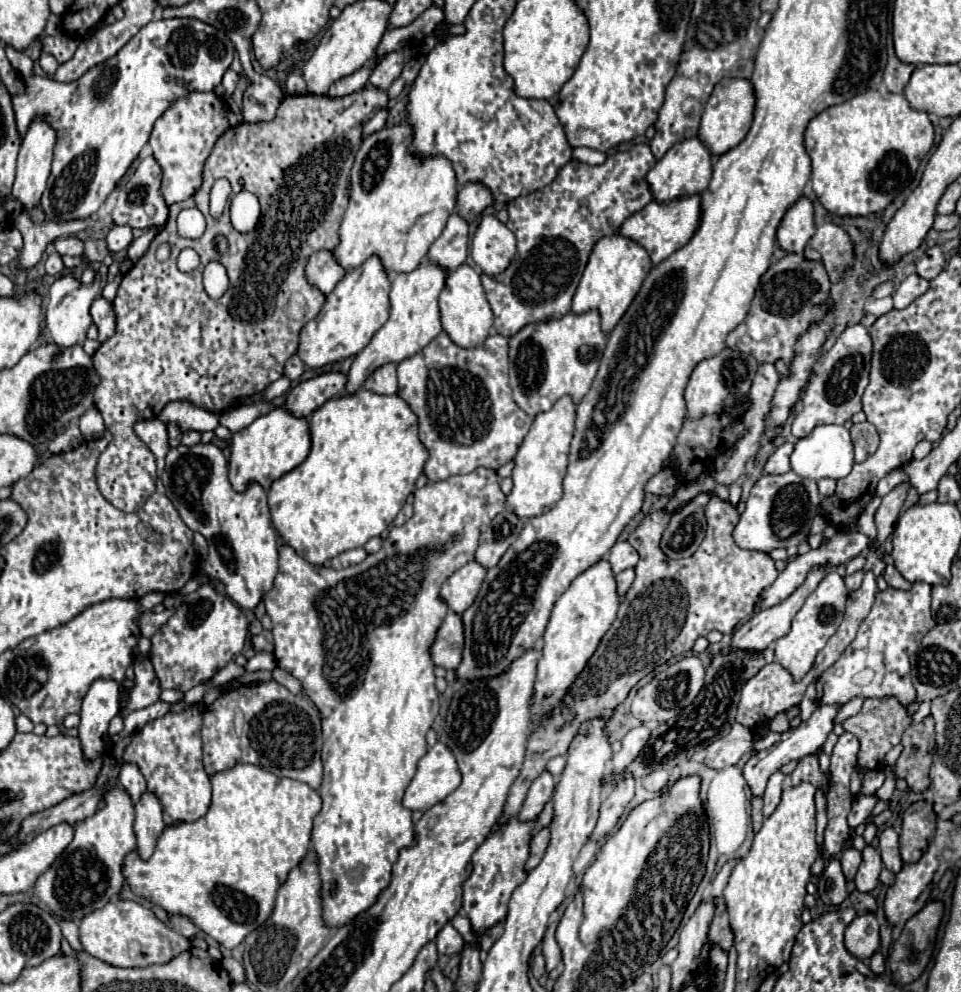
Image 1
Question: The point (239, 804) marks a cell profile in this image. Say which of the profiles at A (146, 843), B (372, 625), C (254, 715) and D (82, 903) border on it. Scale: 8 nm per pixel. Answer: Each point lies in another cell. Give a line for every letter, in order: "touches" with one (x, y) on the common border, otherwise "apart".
A: touches (154, 846)
B: touches (315, 815)
C: touches (268, 771)
D: touches (123, 865)

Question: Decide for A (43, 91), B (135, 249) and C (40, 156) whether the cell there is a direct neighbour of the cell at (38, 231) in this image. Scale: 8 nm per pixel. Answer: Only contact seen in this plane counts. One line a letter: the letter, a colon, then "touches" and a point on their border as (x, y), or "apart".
A: touches (68, 220)
B: apart
C: touches (23, 208)

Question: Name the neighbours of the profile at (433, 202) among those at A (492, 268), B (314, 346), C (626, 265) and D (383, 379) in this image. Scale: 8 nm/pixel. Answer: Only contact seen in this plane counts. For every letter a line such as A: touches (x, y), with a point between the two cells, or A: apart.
A: apart
B: touches (369, 257)
C: apart
D: apart

